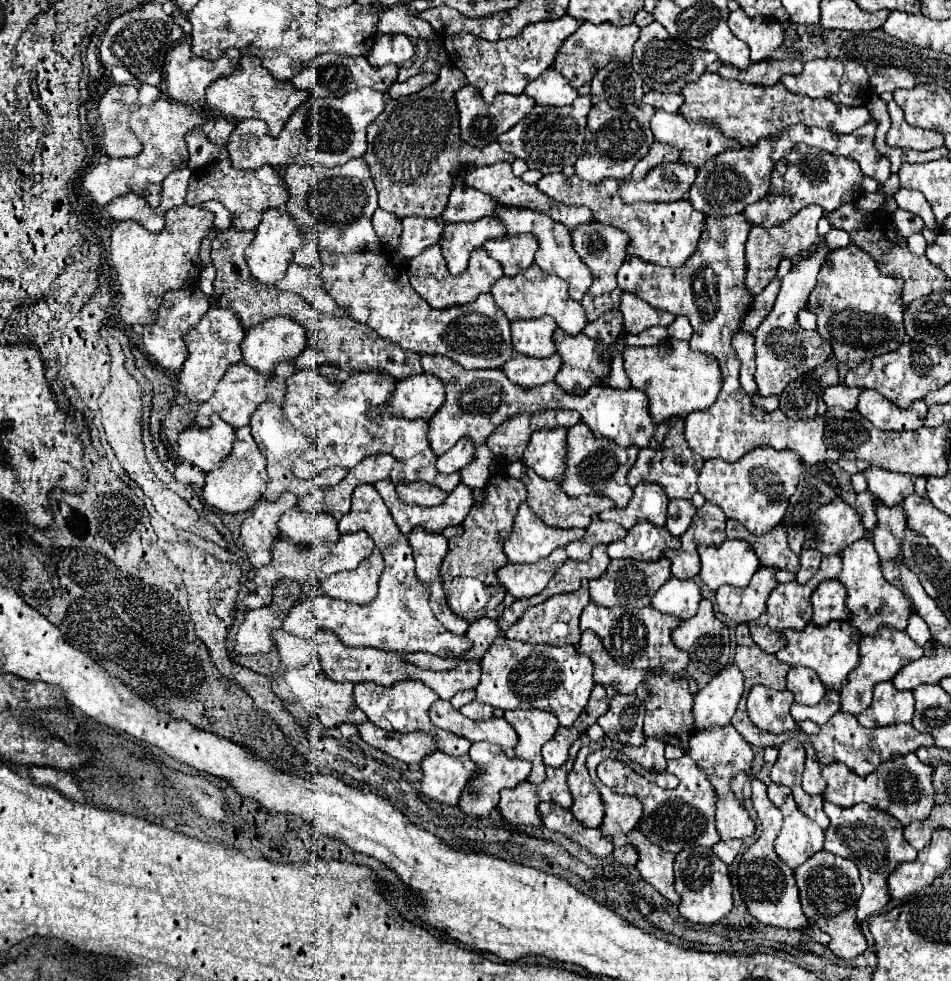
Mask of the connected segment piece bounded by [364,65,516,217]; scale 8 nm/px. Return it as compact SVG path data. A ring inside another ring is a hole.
M444 65L440 69L438 81L432 83L430 87L424 87L422 91L412 93L408 97L400 97L400 99L388 97L384 111L368 125L368 151L364 155L364 161L370 167L382 209L388 209L402 217L410 217L410 215L440 217L440 213L446 209L446 203L448 203L448 195L452 189L452 177L456 169L460 169L460 165L472 163L476 167L484 167L484 165L494 165L498 161L516 159L512 153L506 153L498 143L476 149L476 147L470 147L466 141L462 141L454 93L462 89L464 85L466 85L464 73L458 67Z

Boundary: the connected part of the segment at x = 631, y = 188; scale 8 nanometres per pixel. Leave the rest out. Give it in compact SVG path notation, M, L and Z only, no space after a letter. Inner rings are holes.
M660 163L646 173L644 179L620 181L620 197L624 203L636 201L678 201L688 193L696 177L696 167L686 163Z

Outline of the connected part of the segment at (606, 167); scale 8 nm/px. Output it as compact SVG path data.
M600 101L590 109L586 125L586 151L576 161L576 175L588 183L600 183L602 179L630 177L634 165L648 153L654 143L650 131L650 119L654 115L652 107L636 107L632 111L620 111L610 107L606 101Z

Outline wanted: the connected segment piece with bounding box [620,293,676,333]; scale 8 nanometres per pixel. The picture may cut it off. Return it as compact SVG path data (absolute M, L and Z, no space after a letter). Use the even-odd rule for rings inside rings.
M622 293L620 311L624 315L624 331L628 333L642 333L644 329L654 325L668 327L676 319L672 313L648 307L648 303L644 303L642 299L630 297L628 293Z

